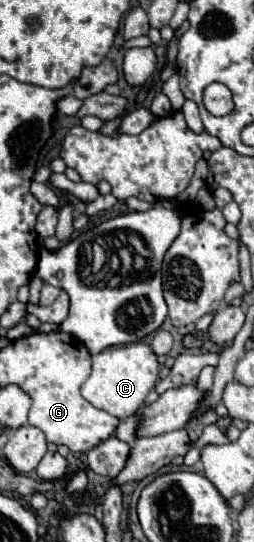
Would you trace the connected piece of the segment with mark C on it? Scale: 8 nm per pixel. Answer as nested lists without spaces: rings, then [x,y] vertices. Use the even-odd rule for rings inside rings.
[[[132,342],[124,346],[112,346],[102,350],[100,354],[92,356],[92,374],[82,384],[82,396],[96,408],[116,416],[116,418],[128,418],[140,410],[144,404],[148,392],[158,382],[158,356],[154,354],[152,346],[148,342]]]

